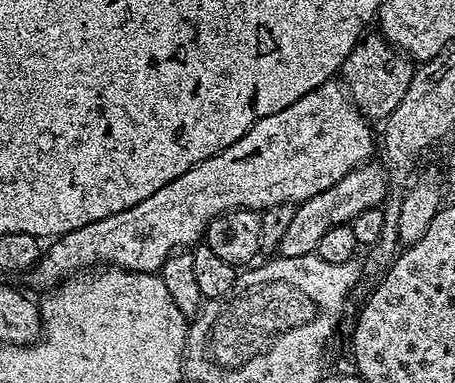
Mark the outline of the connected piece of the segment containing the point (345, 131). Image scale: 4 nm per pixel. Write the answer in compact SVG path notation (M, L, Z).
M331 79L325 81L320 87L316 87L316 91L308 91L308 95L304 95L304 99L296 99L296 103L292 103L292 107L284 107L284 111L276 111L276 115L268 115L264 119L257 121L243 137L236 139L236 143L232 143L232 147L212 155L212 159L204 159L204 163L192 167L192 171L184 171L184 175L180 175L180 179L172 179L172 183L168 183L168 187L160 187L160 191L156 191L156 195L148 195L148 199L144 199L144 203L136 203L136 207L128 207L128 211L120 211L116 215L108 215L108 219L100 219L96 223L88 223L88 227L80 227L76 231L66 233L62 237L53 238L49 242L48 248L43 252L42 258L32 270L34 281L38 285L46 285L45 287L58 287L61 286L67 277L73 277L89 270L91 267L101 265L127 269L137 273L158 273L165 261L175 251L186 251L191 247L197 246L205 238L208 223L212 223L212 219L216 219L222 213L227 213L233 209L261 211L277 205L294 205L295 203L312 199L312 195L320 195L320 191L332 187L332 183L340 183L340 179L344 179L344 175L348 175L360 165L367 164L373 158L370 157L373 153L375 156L376 133L375 130L374 133L370 130L370 125L371 122L368 118L354 105L354 100L350 98L350 94L341 80Z

